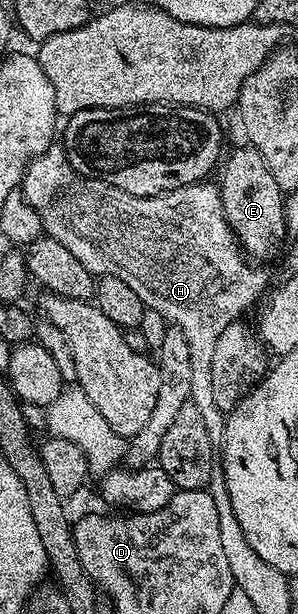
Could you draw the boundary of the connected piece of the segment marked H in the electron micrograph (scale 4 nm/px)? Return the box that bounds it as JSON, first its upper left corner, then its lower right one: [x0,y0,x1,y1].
[19,145,267,449]

